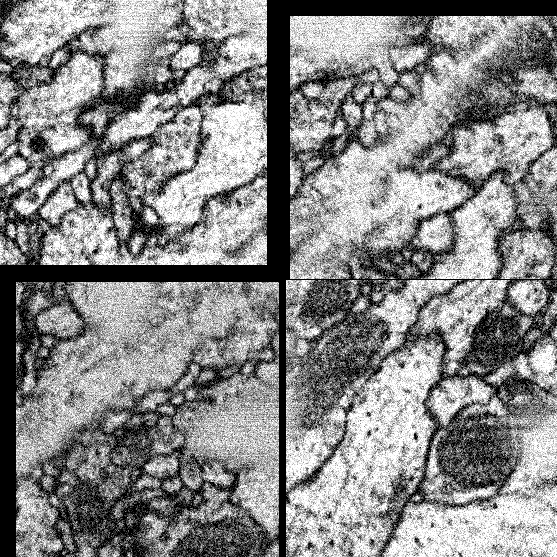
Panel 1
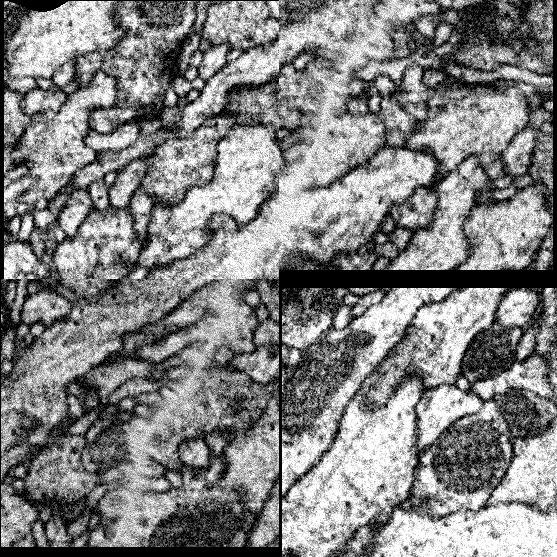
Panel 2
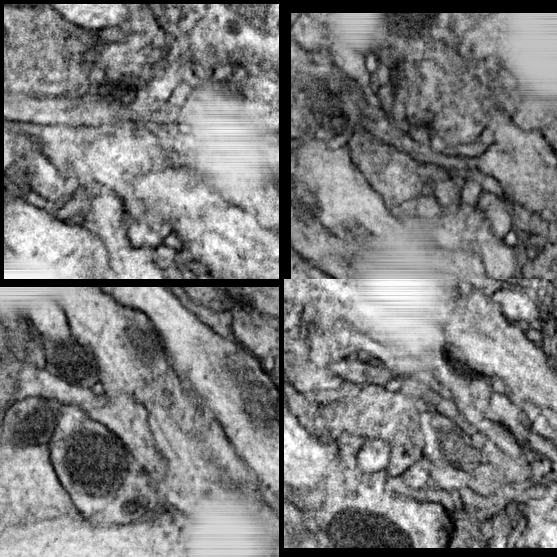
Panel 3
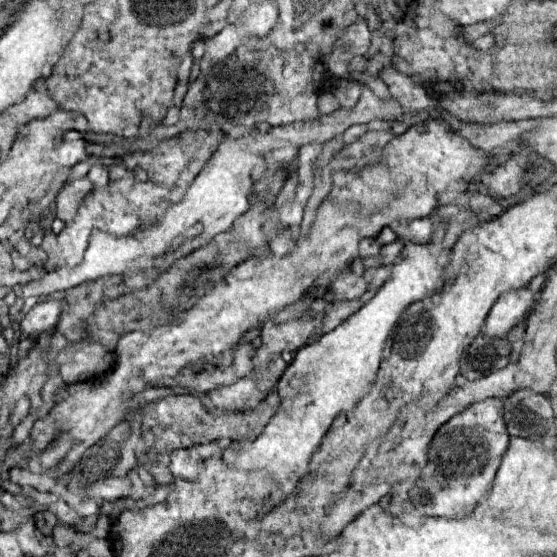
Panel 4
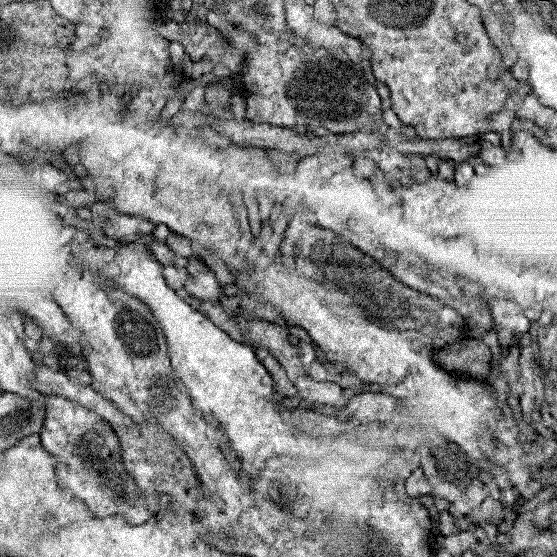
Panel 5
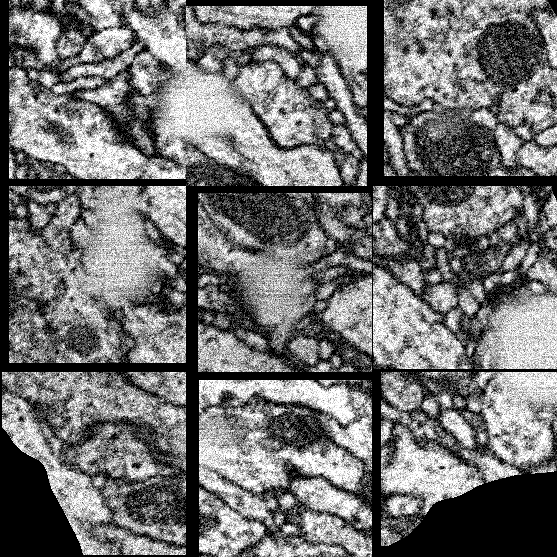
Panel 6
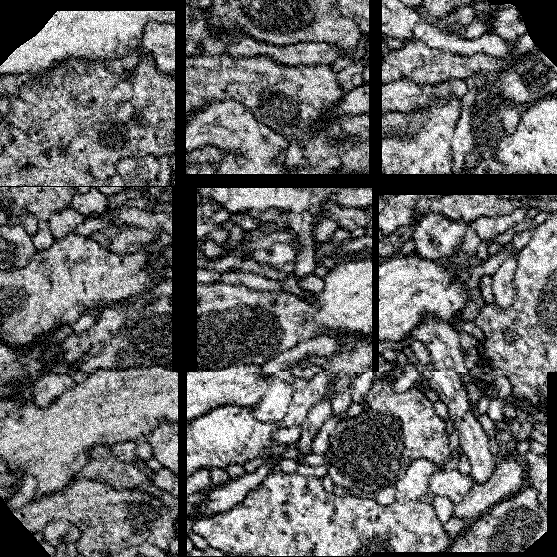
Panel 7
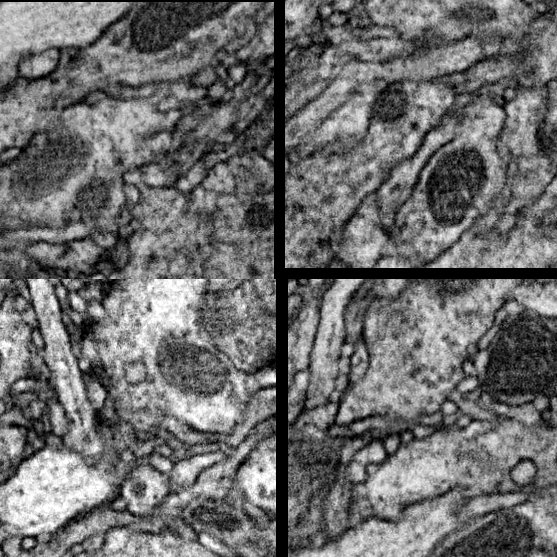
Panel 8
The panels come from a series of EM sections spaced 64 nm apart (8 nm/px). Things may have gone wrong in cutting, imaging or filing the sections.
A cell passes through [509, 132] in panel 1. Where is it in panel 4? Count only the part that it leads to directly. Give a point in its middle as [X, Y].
[433, 165]

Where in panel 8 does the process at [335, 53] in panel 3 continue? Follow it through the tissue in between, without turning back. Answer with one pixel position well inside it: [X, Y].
[548, 299]

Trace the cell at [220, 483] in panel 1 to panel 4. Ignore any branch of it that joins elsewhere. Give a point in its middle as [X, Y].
[180, 464]

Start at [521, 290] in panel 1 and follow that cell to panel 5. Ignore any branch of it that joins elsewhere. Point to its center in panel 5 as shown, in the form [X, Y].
[50, 319]

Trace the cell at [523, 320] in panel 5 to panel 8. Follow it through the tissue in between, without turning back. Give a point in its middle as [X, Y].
[34, 68]

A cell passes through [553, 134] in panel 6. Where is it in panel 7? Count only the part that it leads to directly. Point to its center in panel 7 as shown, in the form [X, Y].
[443, 505]

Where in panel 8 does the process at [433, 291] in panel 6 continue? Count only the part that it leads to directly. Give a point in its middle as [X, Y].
[84, 438]

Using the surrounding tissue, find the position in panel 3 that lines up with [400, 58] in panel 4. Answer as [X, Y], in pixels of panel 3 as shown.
[160, 62]

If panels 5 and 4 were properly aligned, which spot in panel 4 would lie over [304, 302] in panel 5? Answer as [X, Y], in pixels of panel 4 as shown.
[245, 304]

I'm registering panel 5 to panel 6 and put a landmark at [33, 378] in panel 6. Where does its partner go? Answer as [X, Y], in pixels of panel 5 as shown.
[271, 544]

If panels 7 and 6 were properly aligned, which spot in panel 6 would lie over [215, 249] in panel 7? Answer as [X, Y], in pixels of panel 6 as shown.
[211, 281]

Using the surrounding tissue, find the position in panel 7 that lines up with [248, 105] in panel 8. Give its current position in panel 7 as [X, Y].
[201, 219]

